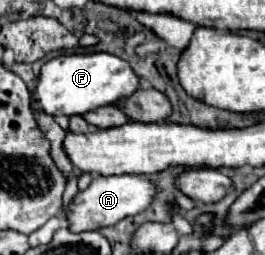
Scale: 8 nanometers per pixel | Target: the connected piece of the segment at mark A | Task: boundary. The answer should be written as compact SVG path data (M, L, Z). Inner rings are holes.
M109 175L109 177L97 177L93 183L85 189L79 191L73 203L67 207L65 217L69 219L69 229L75 233L89 231L89 229L101 229L115 225L127 215L137 215L145 211L155 197L155 183L149 177L143 175Z

